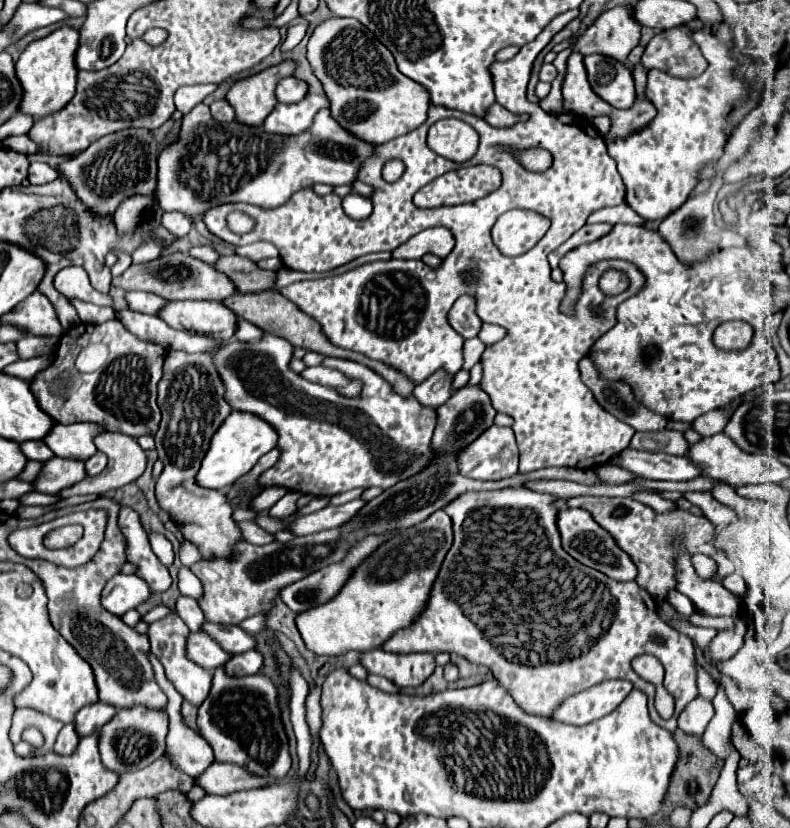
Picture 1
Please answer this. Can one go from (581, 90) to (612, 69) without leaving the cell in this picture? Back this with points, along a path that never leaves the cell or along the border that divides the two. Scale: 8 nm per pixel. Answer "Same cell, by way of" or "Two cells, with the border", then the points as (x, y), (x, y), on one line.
Two cells, with the border (583, 54), (588, 80), (592, 85), (593, 91), (598, 96), (601, 96), (601, 99), (606, 100), (613, 108), (617, 109)

